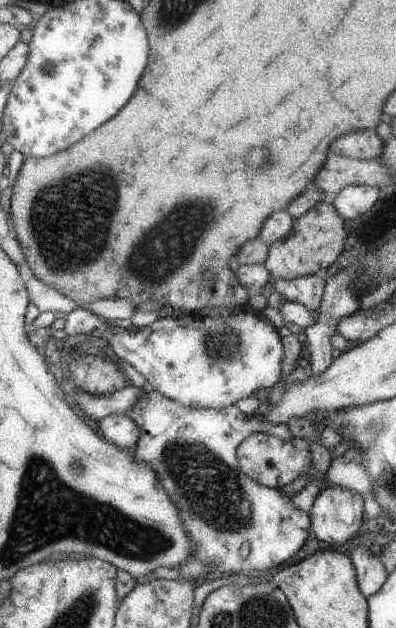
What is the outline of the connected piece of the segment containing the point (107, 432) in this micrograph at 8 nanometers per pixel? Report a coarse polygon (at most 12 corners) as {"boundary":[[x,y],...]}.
{"boundary":[[125,414],[98,422],[100,436],[120,450],[138,442],[140,429]]}

